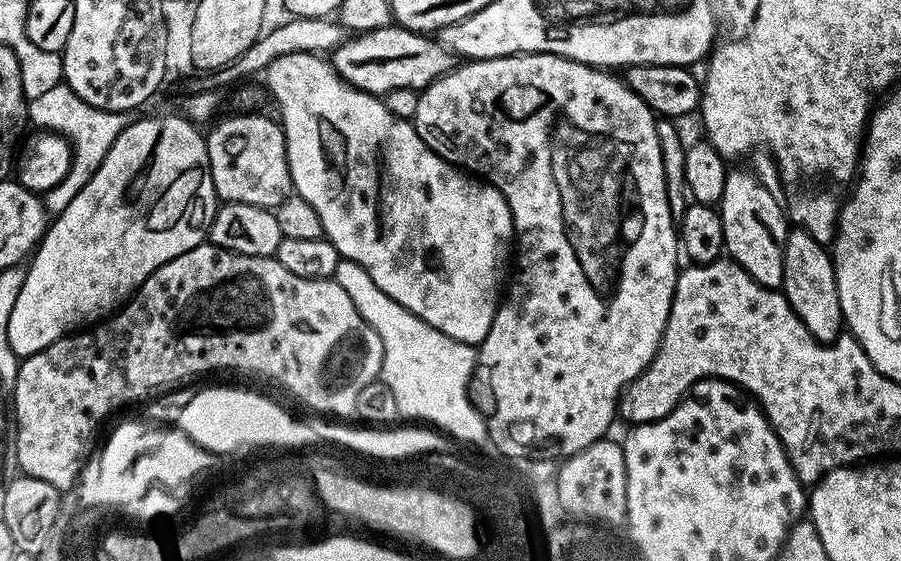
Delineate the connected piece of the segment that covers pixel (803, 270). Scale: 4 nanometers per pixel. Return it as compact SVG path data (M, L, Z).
M796 226L784 240L784 297L790 302L794 314L814 334L820 344L833 344L845 331L842 302L838 298L836 266L832 262L829 249L814 239L809 232Z

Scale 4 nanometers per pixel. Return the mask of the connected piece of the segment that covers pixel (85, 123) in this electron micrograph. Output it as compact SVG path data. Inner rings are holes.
M60 84L51 87L46 94L28 101L28 118L36 128L47 130L63 136L71 148L72 160L69 170L52 189L43 193L44 211L49 214L58 214L78 198L78 190L94 178L98 166L106 158L110 146L114 146L114 138L126 130L126 126L132 123L134 116L132 112L115 112L114 110L98 110L98 106L90 106L90 102L82 102L74 90L70 90L67 84Z

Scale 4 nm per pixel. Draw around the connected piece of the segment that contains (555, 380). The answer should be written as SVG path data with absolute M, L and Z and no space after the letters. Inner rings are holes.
M526 52L514 56L499 56L493 60L468 60L461 64L464 64L461 68L460 65L453 67L451 72L438 77L433 84L429 84L427 88L419 93L418 110L414 117L414 123L418 138L422 138L422 142L426 142L426 146L430 146L430 150L434 150L434 154L438 154L446 162L455 164L457 168L471 174L473 177L494 185L502 194L502 198L506 198L506 206L510 206L512 231L514 233L514 260L515 263L517 260L520 265L516 268L516 277L513 278L512 285L510 285L511 280L507 285L506 295L503 297L502 303L497 307L496 317L486 334L486 338L478 346L478 364L482 372L484 368L484 376L488 379L488 392L492 395L493 412L492 417L489 415L486 420L486 436L489 441L492 439L494 443L500 446L503 445L512 456L516 455L517 452L522 456L532 456L536 452L536 447L540 447L542 451L549 452L552 456L567 458L578 454L582 450L586 450L586 446L603 440L609 435L608 427L611 426L612 419L615 421L618 416L620 395L625 392L632 381L637 380L647 370L648 364L655 358L656 351L660 349L660 339L664 333L668 315L672 309L672 299L674 298L676 277L678 275L678 267L676 268L678 228L670 214L670 206L666 198L666 178L662 170L662 150L660 149L658 130L656 129L657 117L652 109L646 106L646 102L642 102L642 98L638 94L634 94L634 90L630 90L628 84L625 84L619 75L613 74L608 70L601 70L591 64L580 64L576 60L568 60L565 56L555 56L549 52Z

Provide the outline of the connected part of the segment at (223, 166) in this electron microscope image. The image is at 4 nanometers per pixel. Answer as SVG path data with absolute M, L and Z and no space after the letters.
M232 114L216 124L216 129L207 133L208 169L214 182L214 190L221 201L233 204L249 204L259 208L276 209L287 196L293 195L294 189L288 159L284 130L275 119L260 114Z

